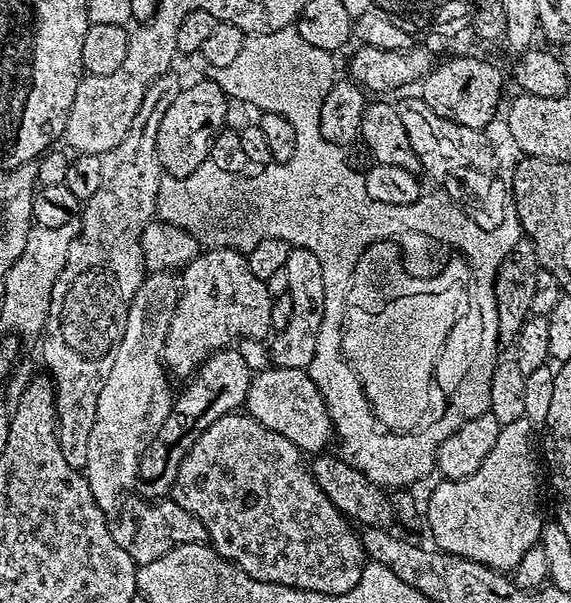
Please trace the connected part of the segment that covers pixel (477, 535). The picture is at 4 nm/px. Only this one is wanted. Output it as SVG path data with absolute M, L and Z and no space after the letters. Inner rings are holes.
M519 419L515 422L510 422L508 425L500 427L497 434L497 442L493 446L493 450L489 450L489 454L485 454L485 462L481 462L481 466L477 466L477 470L473 474L469 474L460 480L448 480L446 478L440 479L439 485L431 492L431 497L427 500L427 508L425 504L425 520L427 516L427 528L431 531L431 536L434 547L440 552L448 552L454 556L460 556L466 560L471 560L475 564L481 564L484 568L490 568L496 573L504 574L510 573L517 566L517 562L521 560L525 550L536 547L540 543L540 536L542 534L545 517L539 513L539 476L535 473L535 456L537 460L537 452L531 449L531 432L533 426L528 420Z

